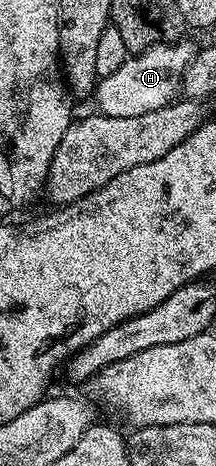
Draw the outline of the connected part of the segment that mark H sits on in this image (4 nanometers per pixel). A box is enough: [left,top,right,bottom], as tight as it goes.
[93,40,197,116]

